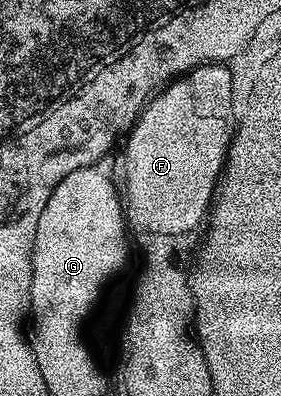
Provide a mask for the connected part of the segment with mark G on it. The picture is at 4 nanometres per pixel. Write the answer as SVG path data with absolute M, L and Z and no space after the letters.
M84 167L64 177L42 216L39 217L38 228L34 236L32 249L32 273L35 275L34 294L35 309L30 317L30 341L32 351L38 360L38 372L42 372L42 380L48 378L48 342L76 342L76 329L81 314L88 310L89 302L100 290L100 282L115 279L116 272L124 264L124 249L130 246L130 232L122 198L111 180L97 167Z

